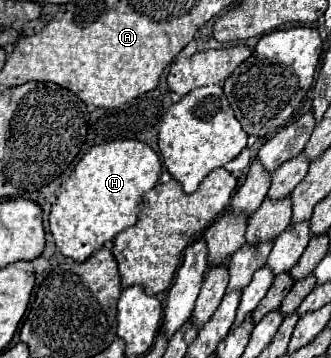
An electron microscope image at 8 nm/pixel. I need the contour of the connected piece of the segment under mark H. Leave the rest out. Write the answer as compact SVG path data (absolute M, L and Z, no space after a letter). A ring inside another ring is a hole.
M118 140L88 150L74 166L68 180L60 186L48 218L54 244L62 256L72 258L74 262L84 262L100 250L106 240L114 240L118 232L136 224L142 194L156 186L158 176L160 158L144 142Z

